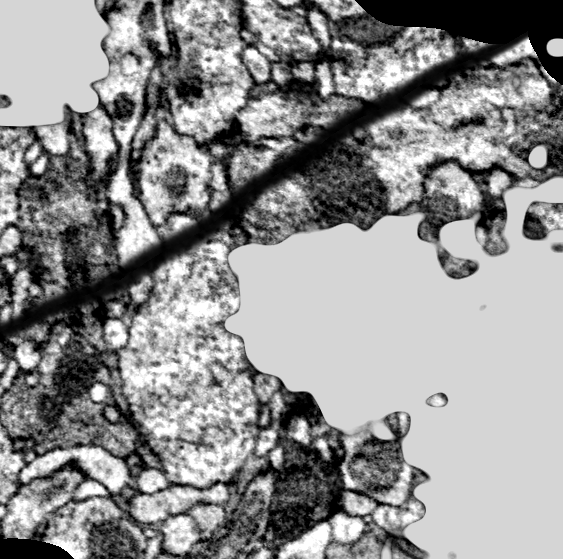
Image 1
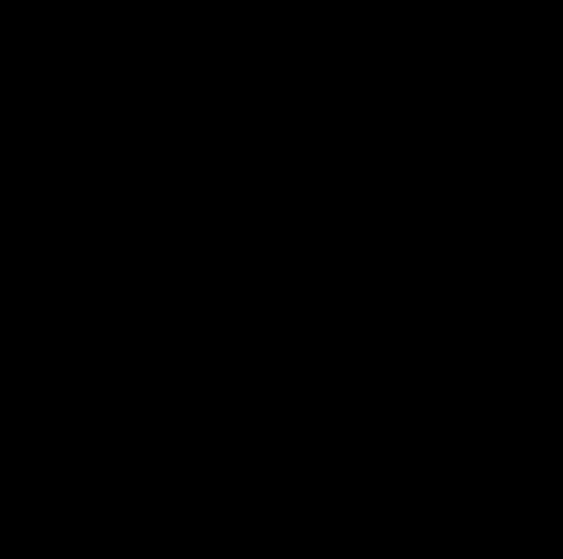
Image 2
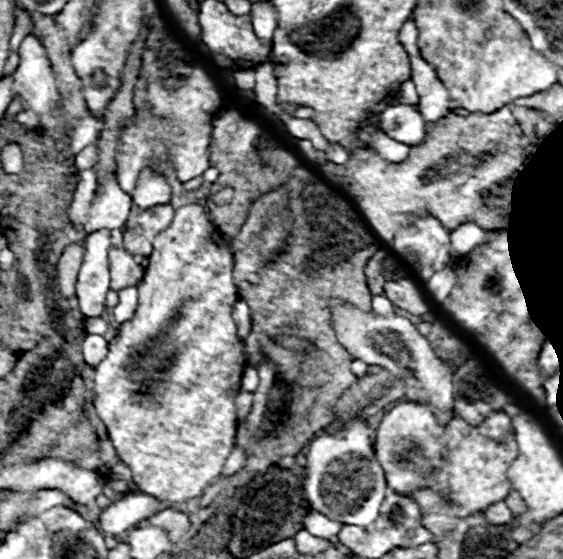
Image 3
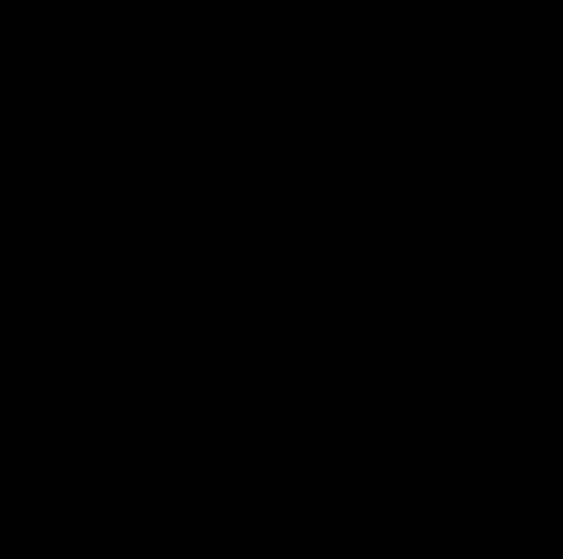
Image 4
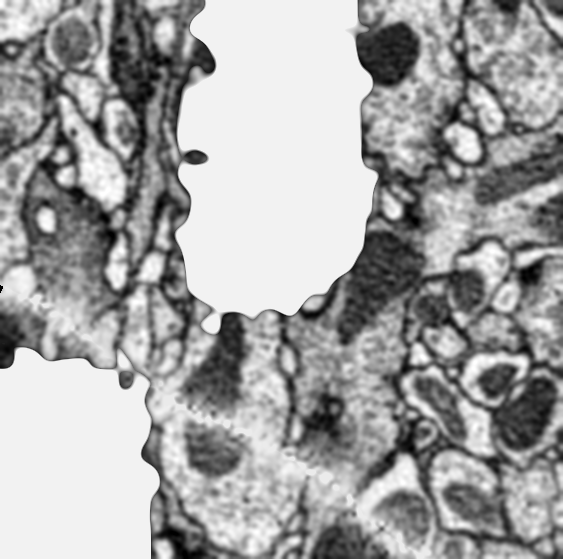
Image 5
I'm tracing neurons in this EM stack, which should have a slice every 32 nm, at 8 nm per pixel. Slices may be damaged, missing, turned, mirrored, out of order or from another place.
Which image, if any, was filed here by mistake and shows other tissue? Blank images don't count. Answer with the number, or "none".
none

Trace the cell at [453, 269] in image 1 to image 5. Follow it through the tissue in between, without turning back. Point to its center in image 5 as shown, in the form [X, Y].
[499, 332]

